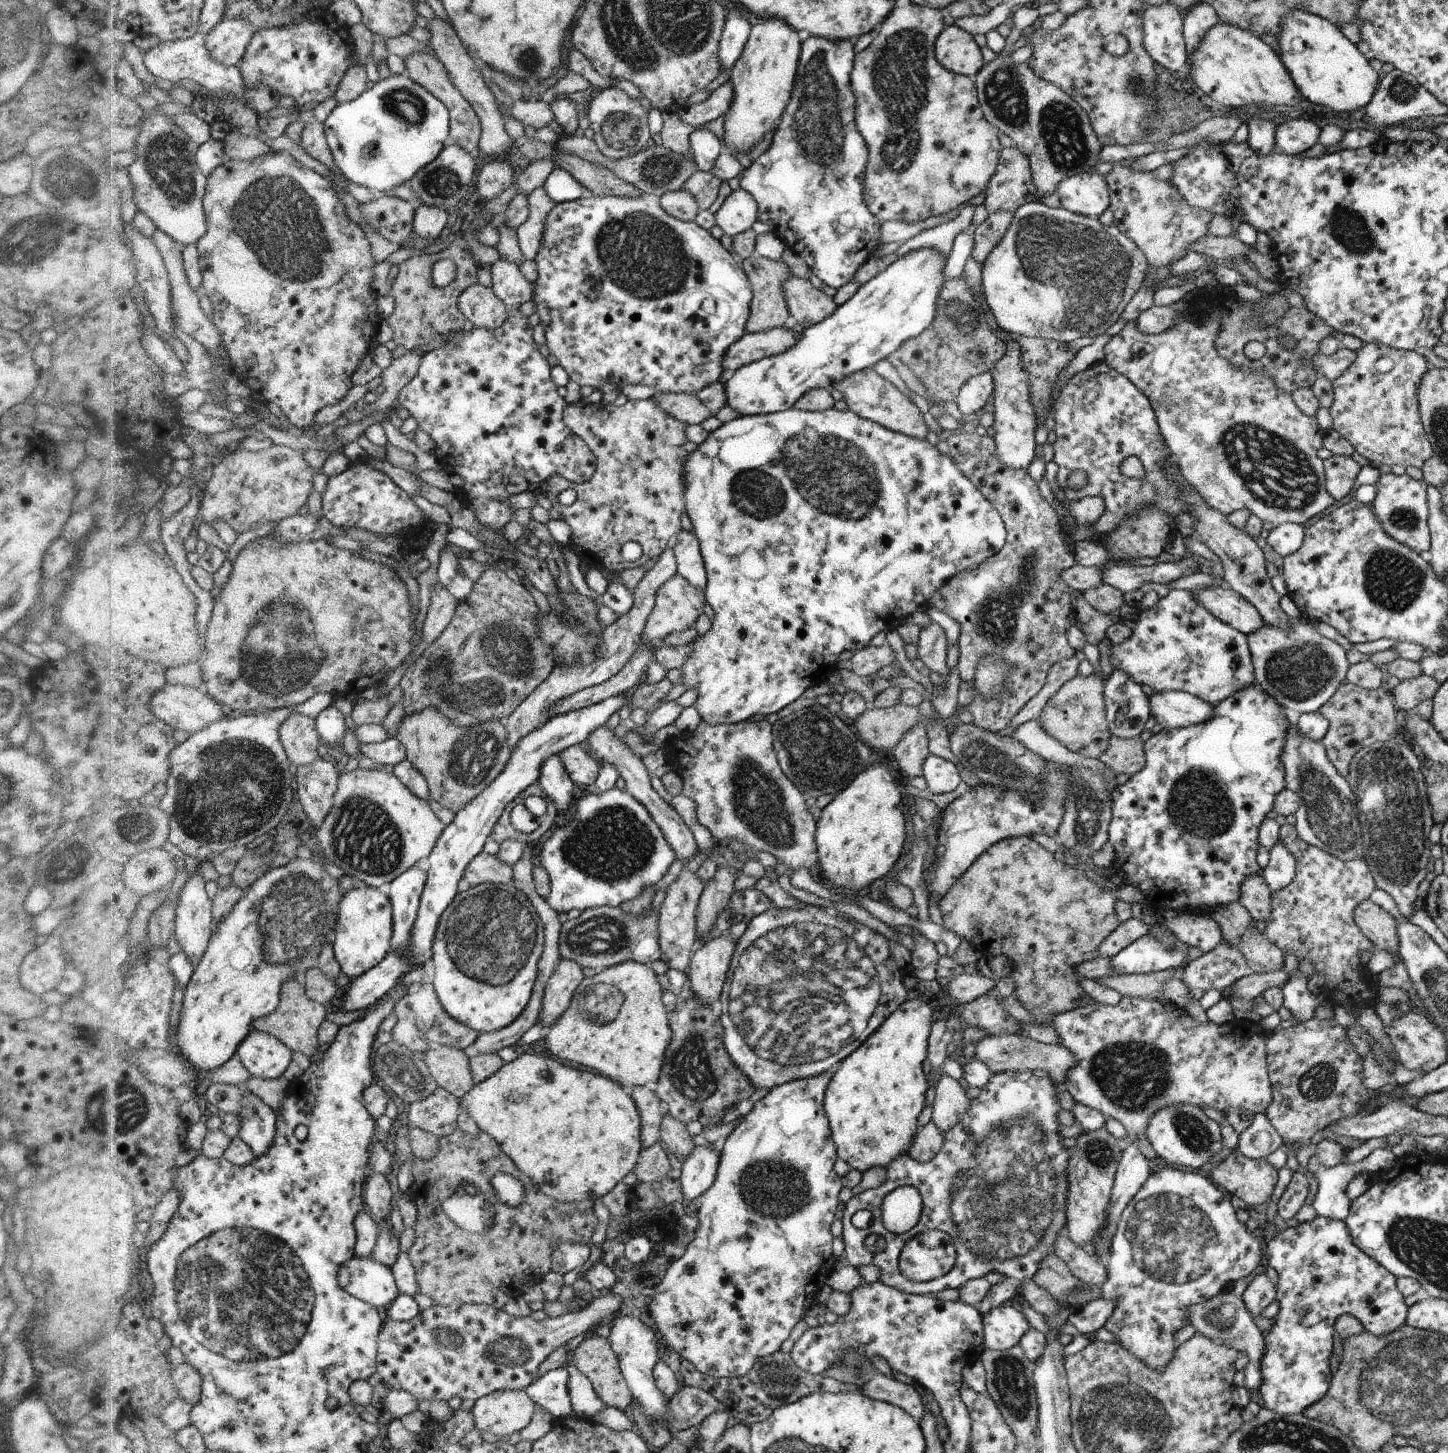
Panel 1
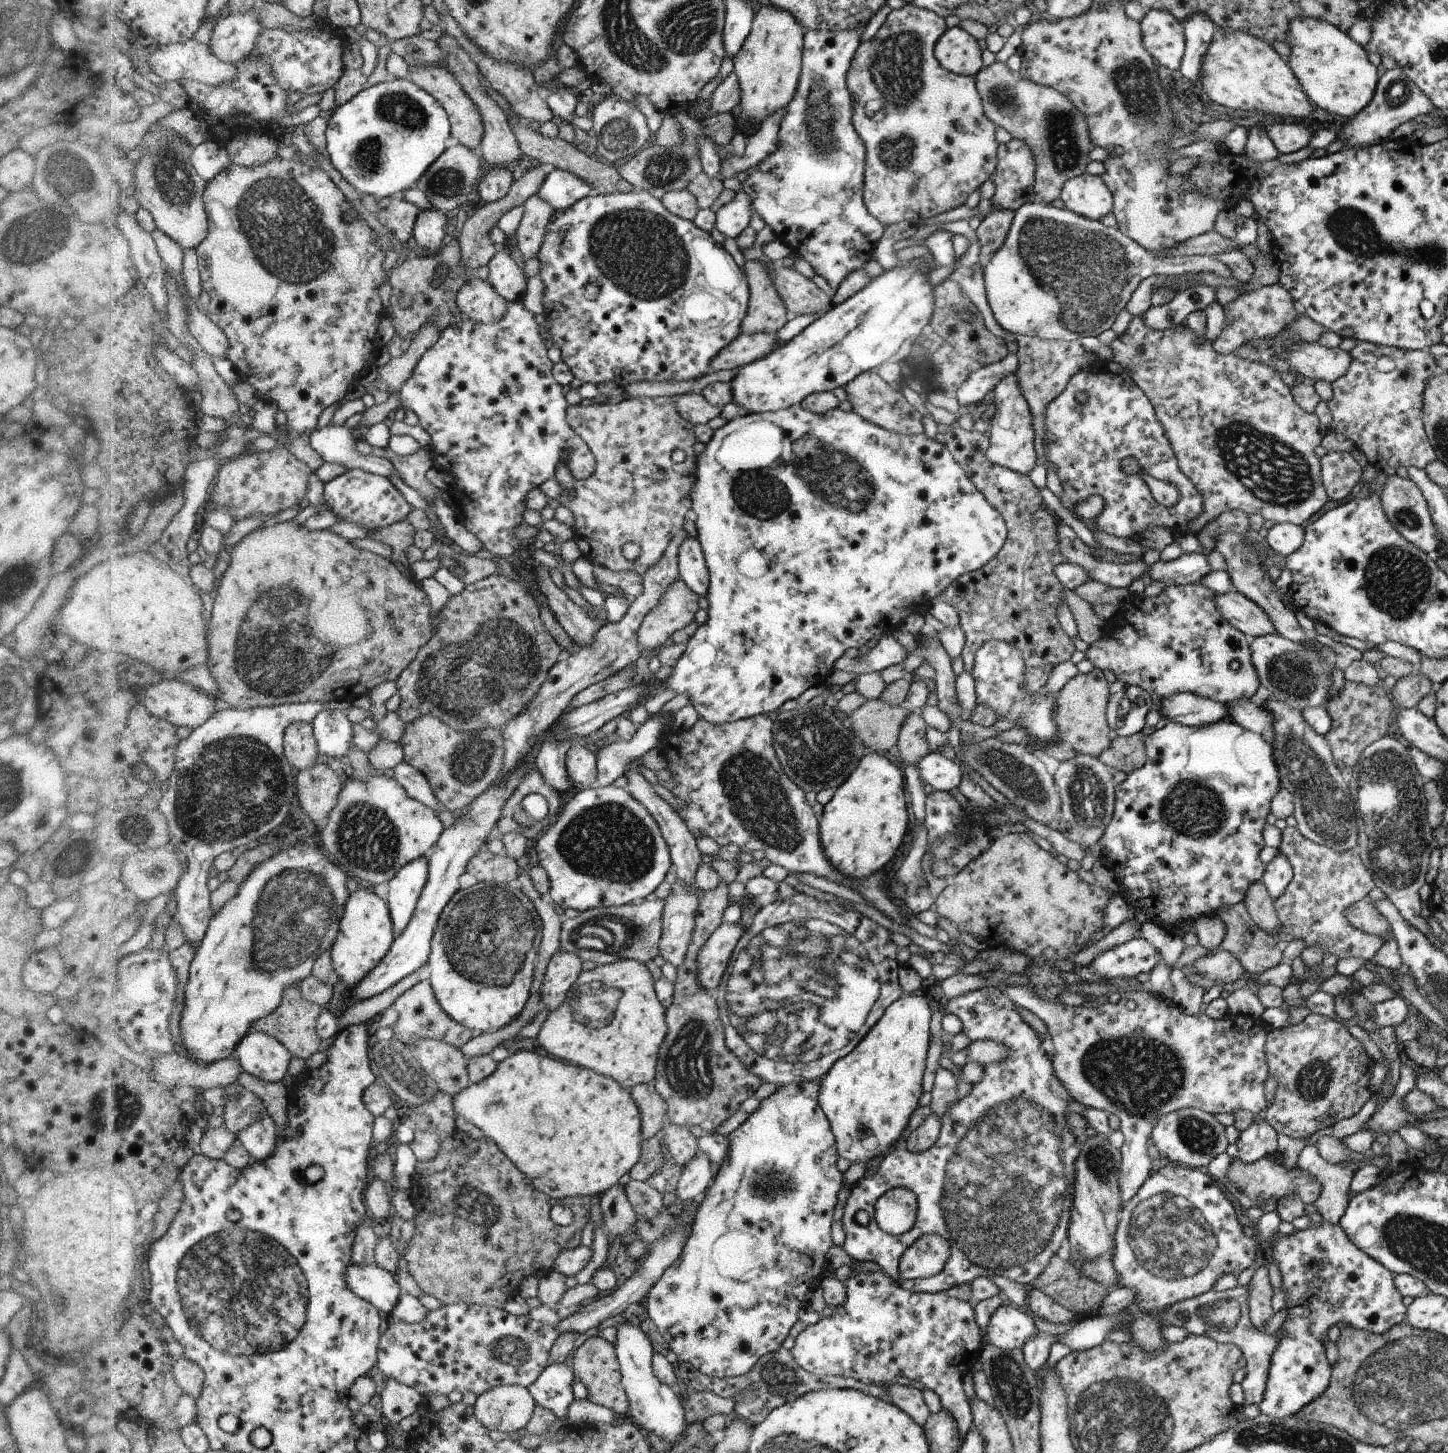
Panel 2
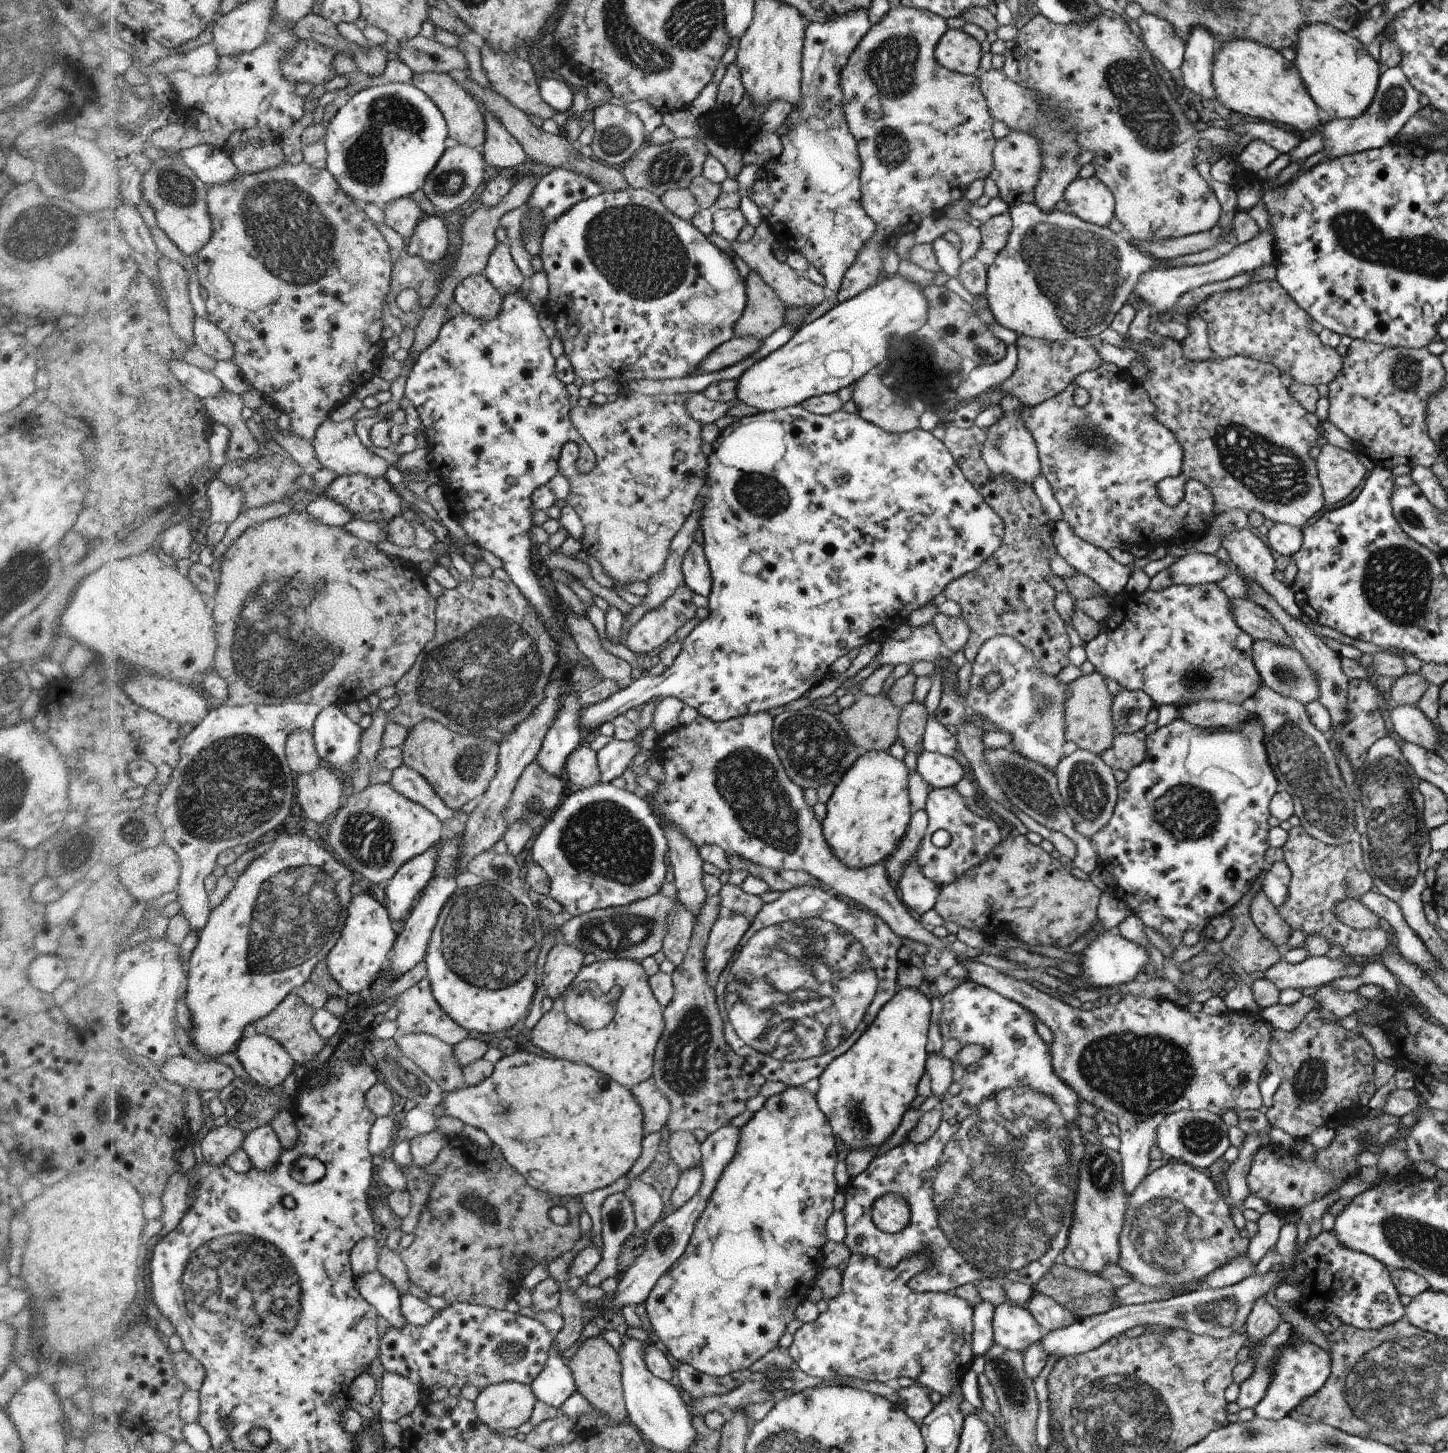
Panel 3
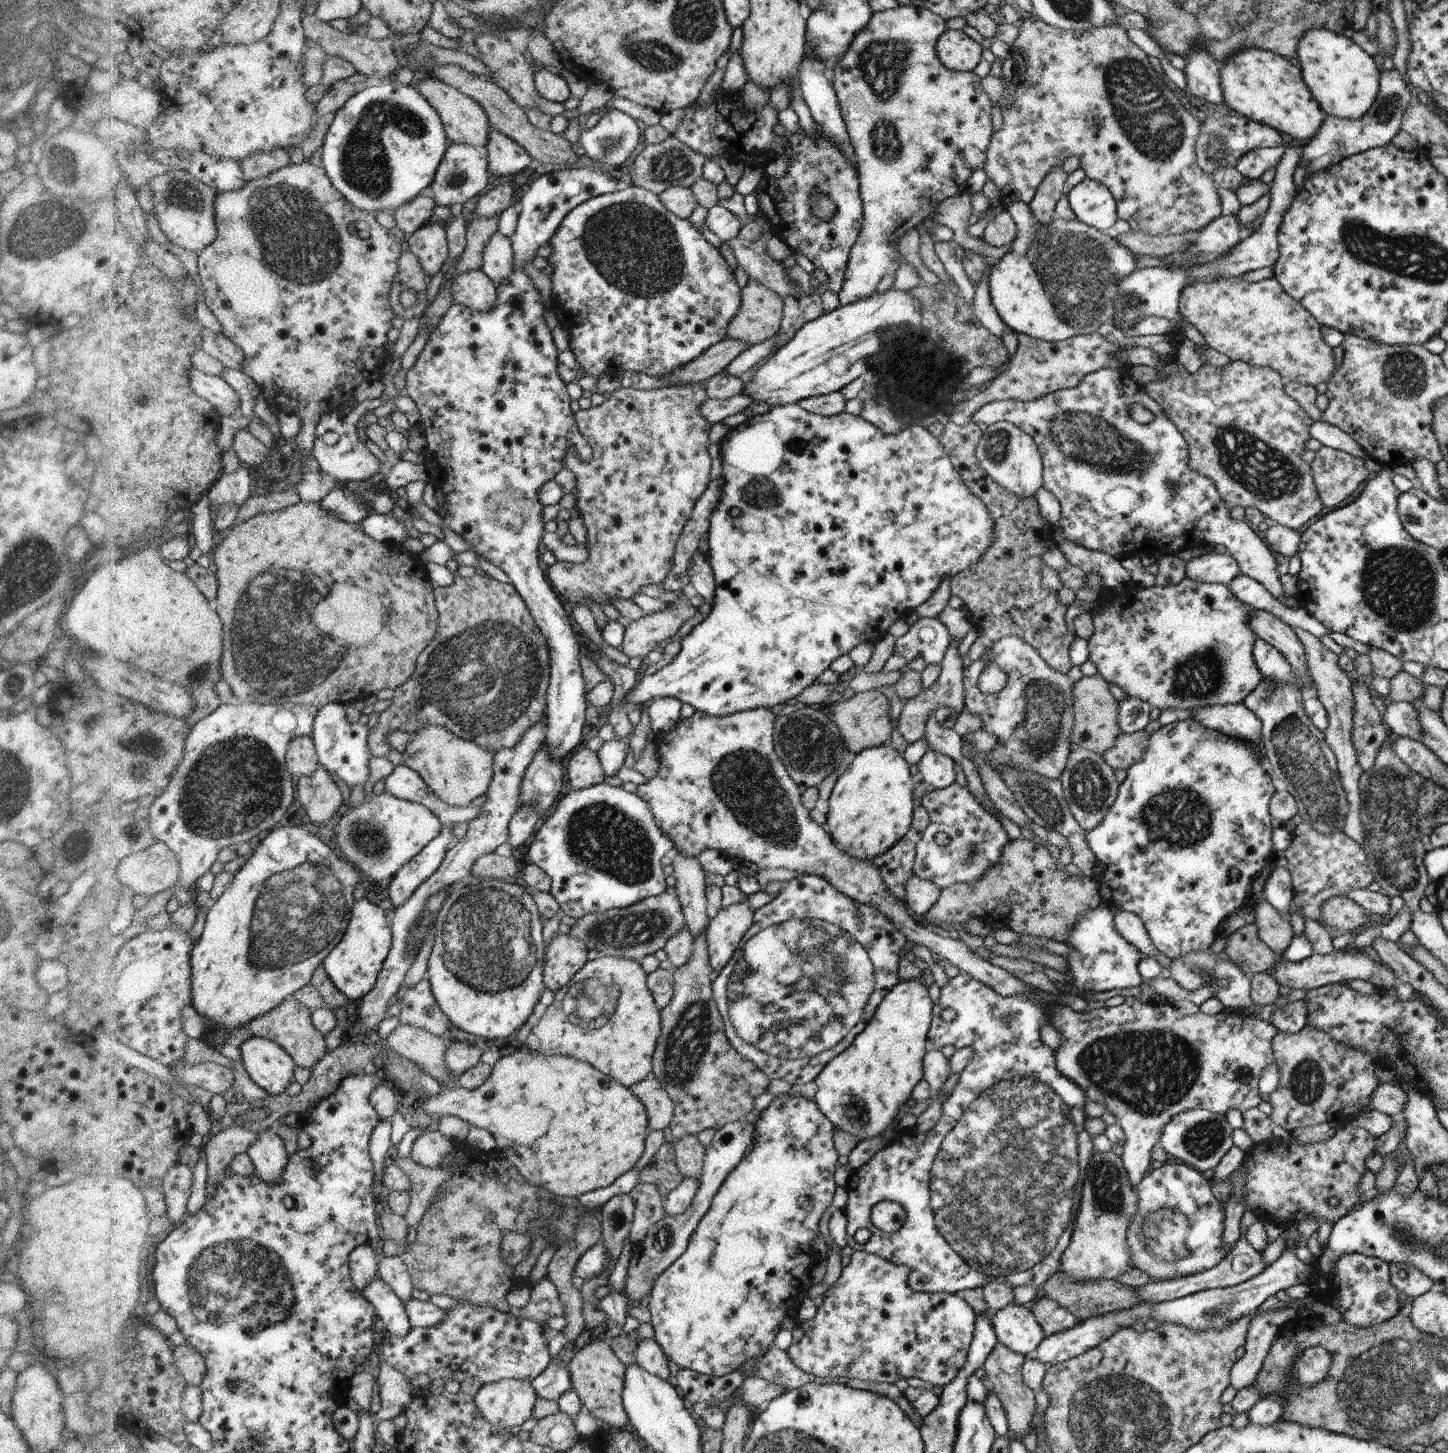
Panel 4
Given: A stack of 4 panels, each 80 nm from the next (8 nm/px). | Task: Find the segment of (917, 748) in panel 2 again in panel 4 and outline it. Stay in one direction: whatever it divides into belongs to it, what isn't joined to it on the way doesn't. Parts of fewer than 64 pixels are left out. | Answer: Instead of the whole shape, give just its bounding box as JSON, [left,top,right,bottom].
[898,640,965,744]

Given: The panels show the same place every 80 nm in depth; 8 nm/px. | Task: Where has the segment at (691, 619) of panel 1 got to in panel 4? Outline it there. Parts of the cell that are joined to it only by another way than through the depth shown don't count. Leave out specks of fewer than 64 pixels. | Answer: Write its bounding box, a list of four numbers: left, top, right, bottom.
[624,594,696,662]

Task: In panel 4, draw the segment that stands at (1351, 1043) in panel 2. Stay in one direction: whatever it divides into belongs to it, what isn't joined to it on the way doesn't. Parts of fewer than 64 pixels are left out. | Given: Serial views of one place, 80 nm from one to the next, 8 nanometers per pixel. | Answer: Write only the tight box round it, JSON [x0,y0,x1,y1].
[1269,1023,1380,1133]

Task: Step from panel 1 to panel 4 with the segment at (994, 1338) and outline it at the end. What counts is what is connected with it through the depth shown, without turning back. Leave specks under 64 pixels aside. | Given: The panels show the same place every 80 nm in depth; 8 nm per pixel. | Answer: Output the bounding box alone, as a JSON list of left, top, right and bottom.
[991,1302,1046,1357]

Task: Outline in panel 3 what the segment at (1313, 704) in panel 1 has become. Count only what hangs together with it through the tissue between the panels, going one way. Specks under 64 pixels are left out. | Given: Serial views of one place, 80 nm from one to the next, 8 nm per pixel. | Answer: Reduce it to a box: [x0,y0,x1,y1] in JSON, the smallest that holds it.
[1253,639,1319,706]

